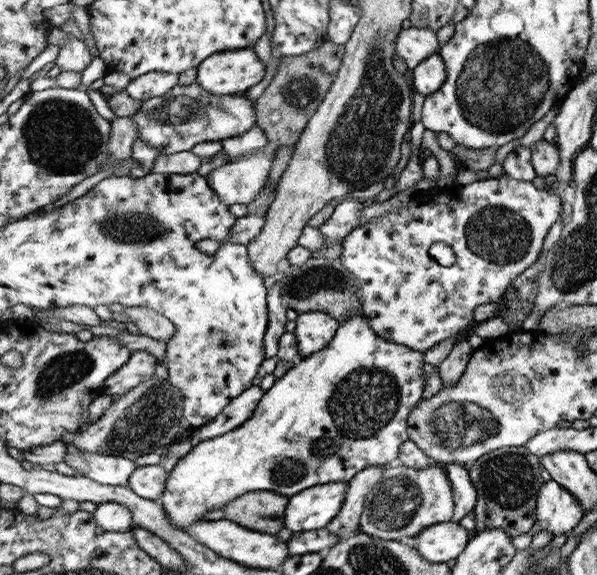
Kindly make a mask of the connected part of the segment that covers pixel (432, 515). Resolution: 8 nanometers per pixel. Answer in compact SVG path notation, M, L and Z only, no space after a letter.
M434 464L428 468L408 468L401 465L398 467L385 467L385 474L381 482L377 484L374 492L370 493L365 500L364 510L360 515L360 532L378 537L382 540L399 541L404 536L408 538L421 534L426 527L434 524L449 522L454 519L456 514L456 502L453 498L453 486L450 484L448 474L444 474L442 467Z

